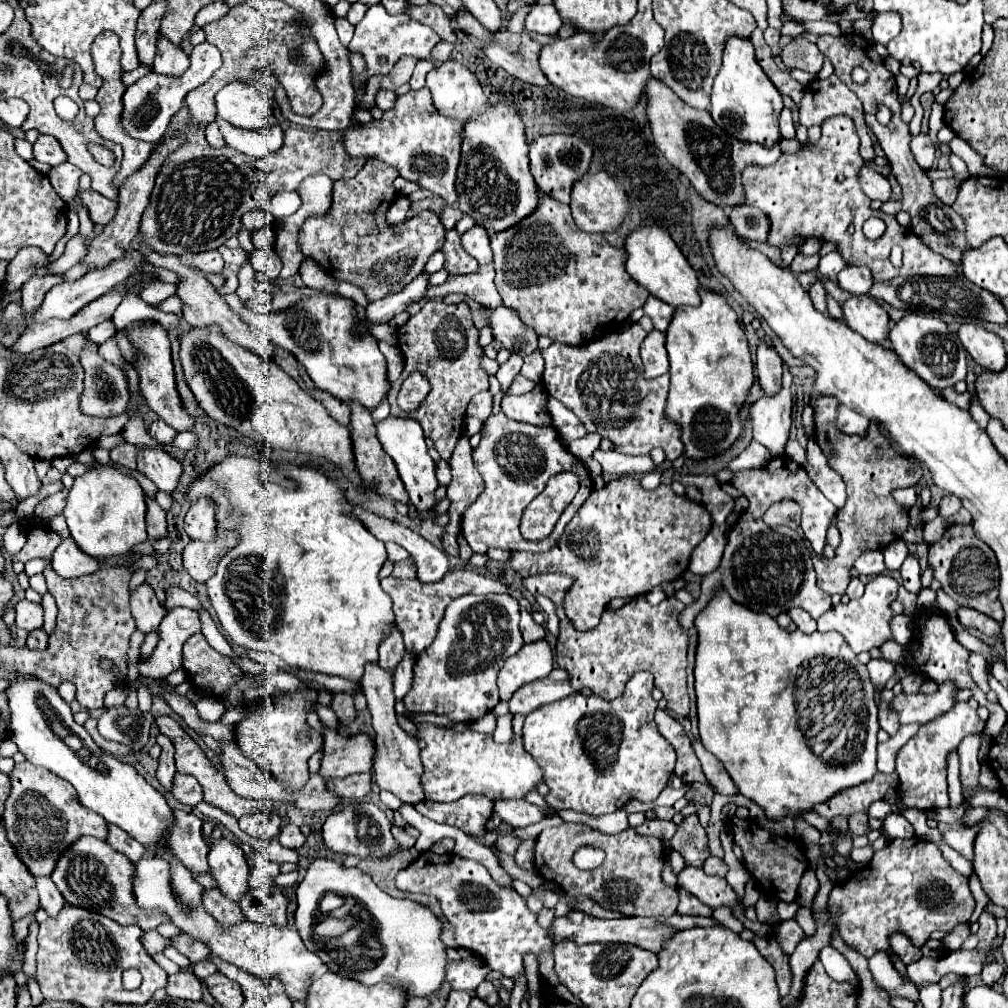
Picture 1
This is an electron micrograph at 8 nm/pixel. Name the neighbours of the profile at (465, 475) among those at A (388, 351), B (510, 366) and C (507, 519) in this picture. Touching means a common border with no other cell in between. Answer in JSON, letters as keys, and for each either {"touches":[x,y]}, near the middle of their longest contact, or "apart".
{"A":"apart","B":"apart","C":{"touches":[481,491]}}

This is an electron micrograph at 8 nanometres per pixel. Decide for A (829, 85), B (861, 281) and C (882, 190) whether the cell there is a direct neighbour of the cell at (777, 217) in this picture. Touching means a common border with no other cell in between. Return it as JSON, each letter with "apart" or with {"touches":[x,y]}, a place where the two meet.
{"A":{"touches":[855,128]},"B":{"touches":[865,266]},"C":{"touches":[860,184]}}

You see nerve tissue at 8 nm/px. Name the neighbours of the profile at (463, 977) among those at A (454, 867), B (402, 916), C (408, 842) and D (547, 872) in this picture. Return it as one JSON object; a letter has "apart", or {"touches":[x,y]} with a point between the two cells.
{"A":{"touches":[483,962]},"B":{"touches":[446,970]},"C":"apart","D":"apart"}

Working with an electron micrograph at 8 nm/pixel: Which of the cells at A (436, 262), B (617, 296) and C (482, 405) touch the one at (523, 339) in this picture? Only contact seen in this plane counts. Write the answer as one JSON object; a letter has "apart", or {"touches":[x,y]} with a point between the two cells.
{"A":"apart","B":{"touches":[521,320]},"C":"apart"}

